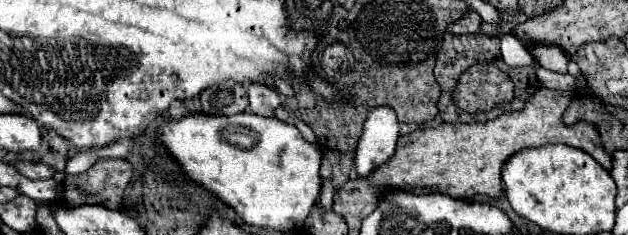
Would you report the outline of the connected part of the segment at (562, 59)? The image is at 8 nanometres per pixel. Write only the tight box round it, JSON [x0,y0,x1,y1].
[527,45,569,73]

